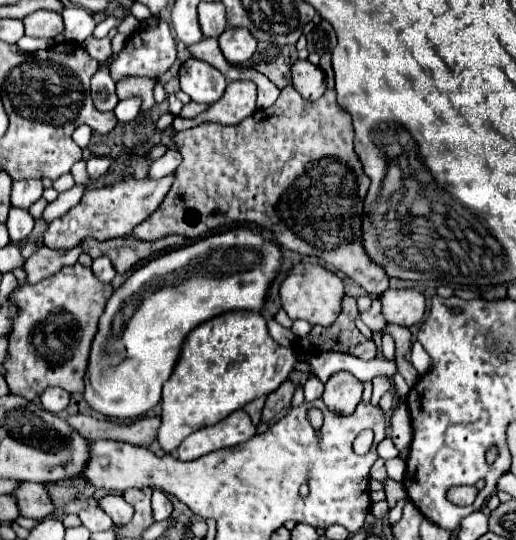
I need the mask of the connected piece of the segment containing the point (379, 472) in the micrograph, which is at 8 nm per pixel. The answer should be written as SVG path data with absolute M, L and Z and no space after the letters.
M378 457L370 470L370 477L379 480L383 485L387 478L385 460Z

